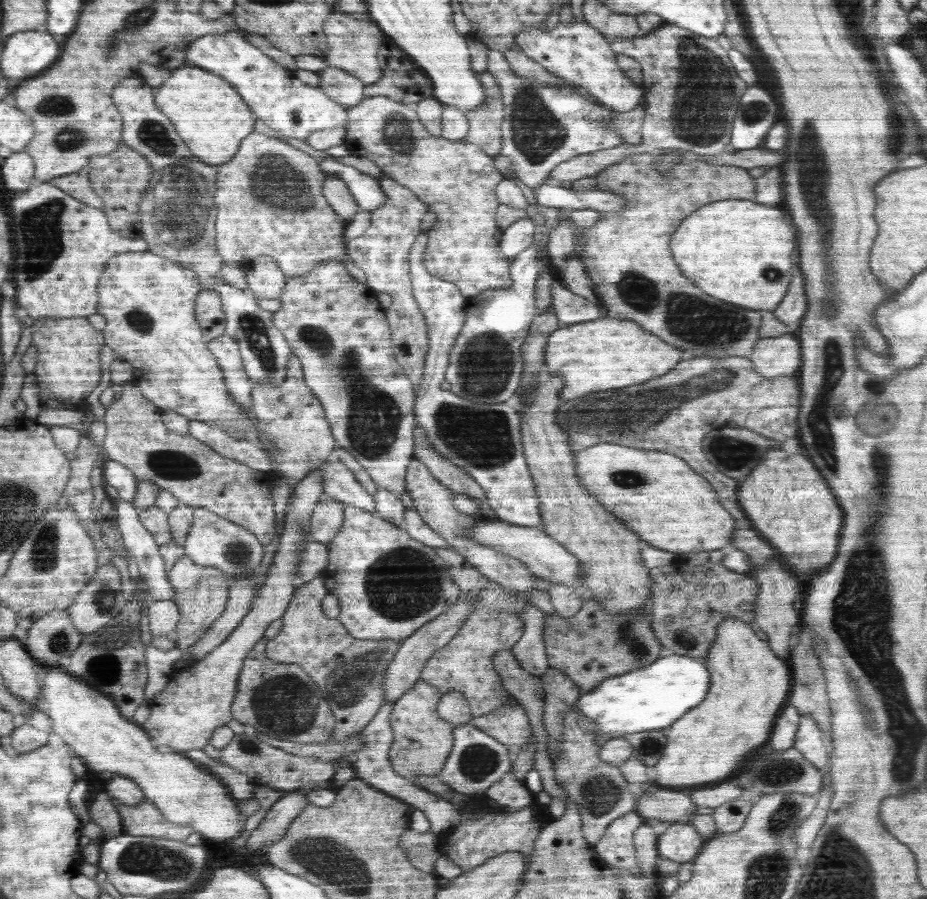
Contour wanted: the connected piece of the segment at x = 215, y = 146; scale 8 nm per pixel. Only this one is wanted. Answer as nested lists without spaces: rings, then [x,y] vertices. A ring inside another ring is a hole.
[[[188,66],[170,74],[154,95],[154,104],[174,125],[178,136],[199,161],[220,167],[232,161],[248,134],[254,130],[254,116],[232,85],[203,68]]]

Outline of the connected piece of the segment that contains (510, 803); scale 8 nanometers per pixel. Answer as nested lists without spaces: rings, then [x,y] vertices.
[[[512,768],[500,782],[488,790],[486,796],[508,812],[519,811],[534,802],[534,795],[524,782],[516,780]]]

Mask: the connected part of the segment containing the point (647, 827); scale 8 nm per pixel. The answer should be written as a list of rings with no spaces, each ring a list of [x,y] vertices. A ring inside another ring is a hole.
[[[646,820],[636,828],[633,834],[635,857],[638,866],[645,874],[656,873],[656,866],[660,858],[657,849],[658,837],[668,828],[669,821],[656,822],[657,826],[648,824]]]

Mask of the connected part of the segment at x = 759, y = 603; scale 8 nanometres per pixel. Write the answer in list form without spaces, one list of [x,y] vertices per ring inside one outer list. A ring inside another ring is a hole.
[[[771,562],[765,565],[756,565],[751,568],[748,575],[758,583],[758,594],[754,603],[754,620],[758,628],[768,635],[770,650],[785,663],[792,650],[792,631],[802,623],[801,613],[793,607],[794,601],[799,597],[799,582],[791,577],[786,570],[779,567],[778,563]]]

